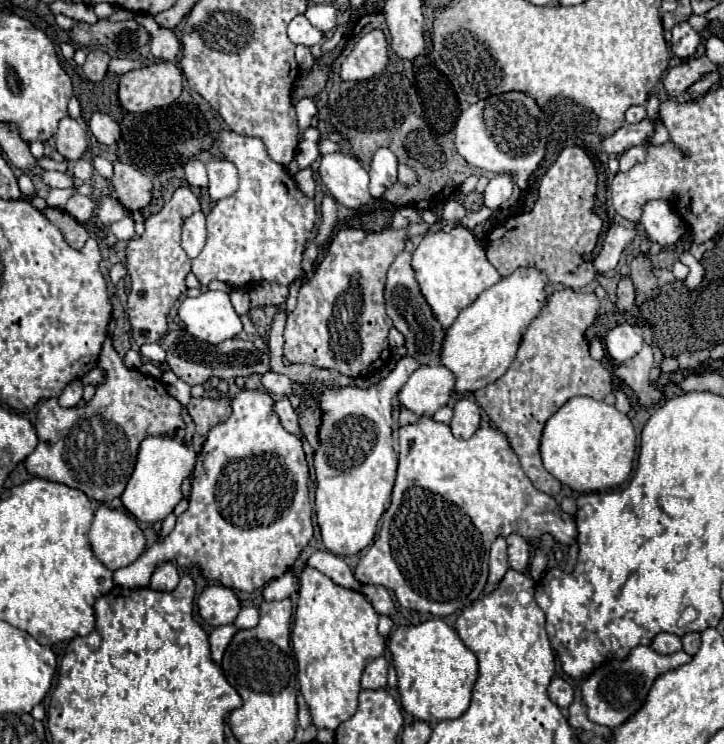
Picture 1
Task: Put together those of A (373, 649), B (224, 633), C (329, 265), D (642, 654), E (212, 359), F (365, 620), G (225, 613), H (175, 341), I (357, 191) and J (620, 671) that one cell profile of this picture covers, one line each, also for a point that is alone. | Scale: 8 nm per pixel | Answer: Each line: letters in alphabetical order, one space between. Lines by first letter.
A F
B
C
D J
E H
G
I

